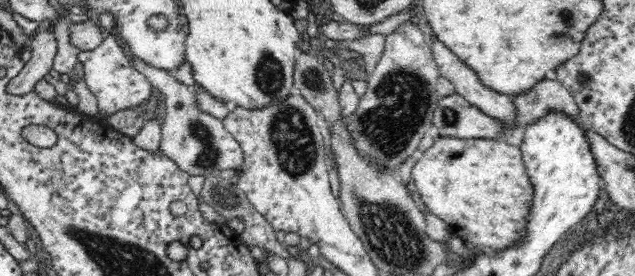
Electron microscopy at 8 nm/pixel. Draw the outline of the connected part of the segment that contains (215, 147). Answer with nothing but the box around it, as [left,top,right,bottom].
[127,57,245,176]

